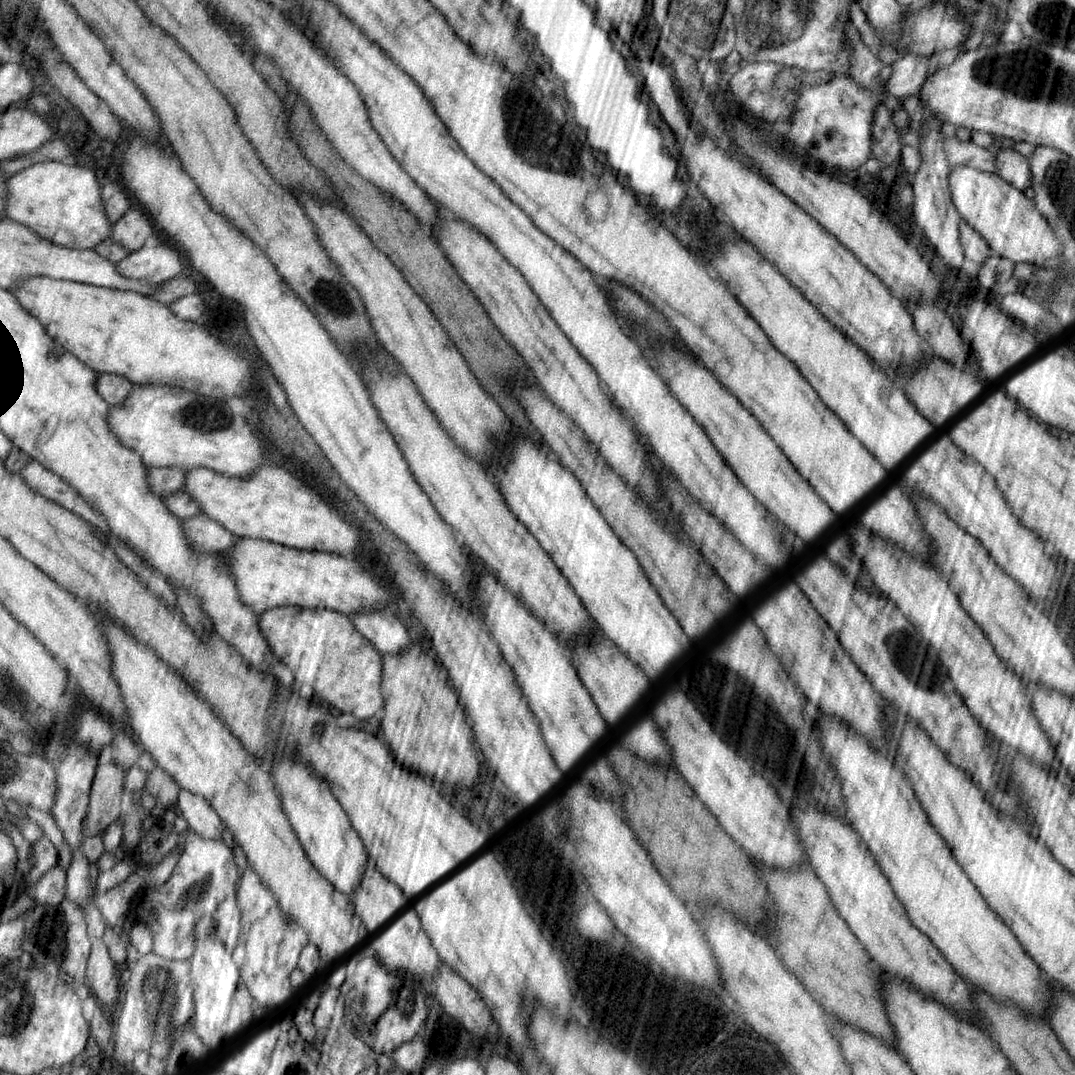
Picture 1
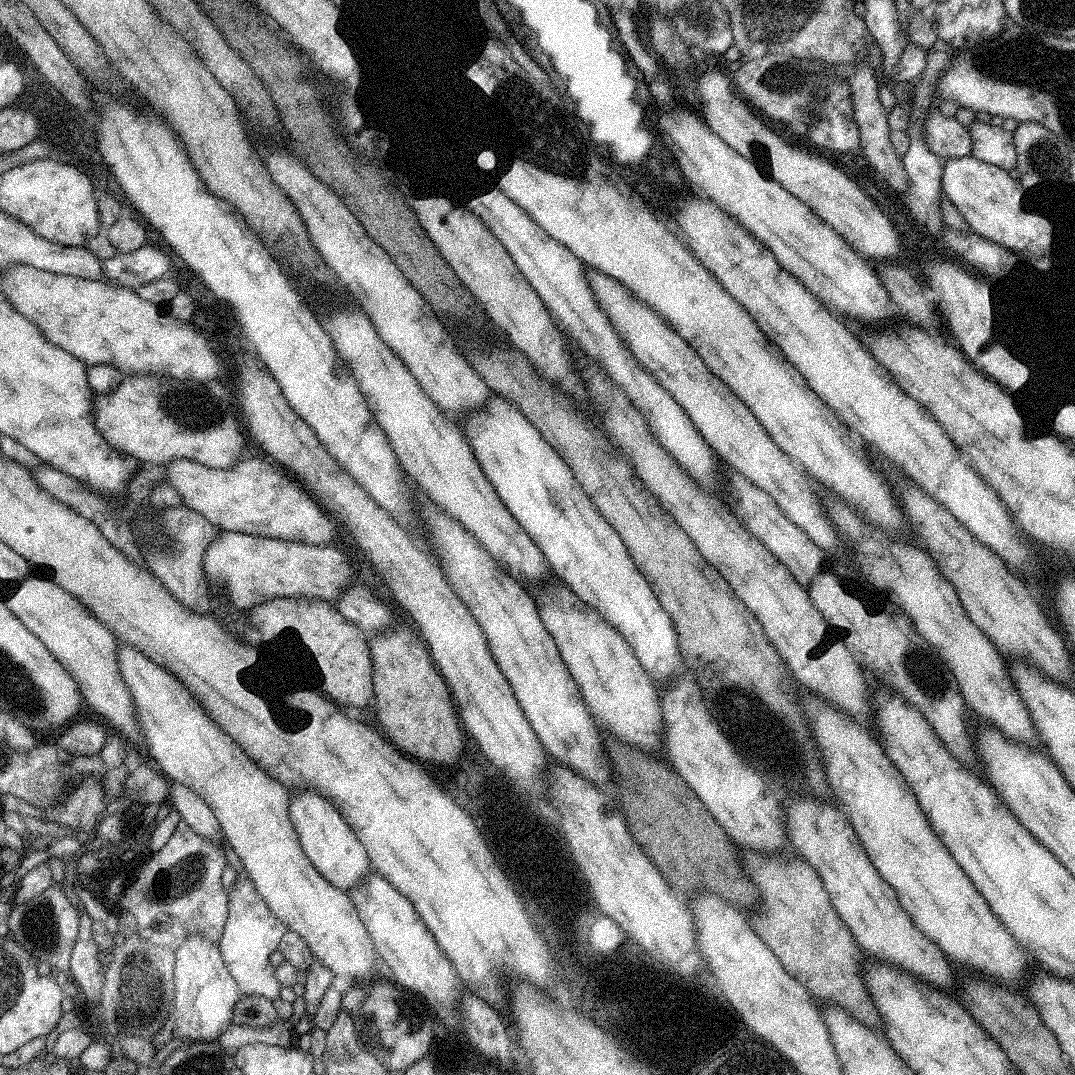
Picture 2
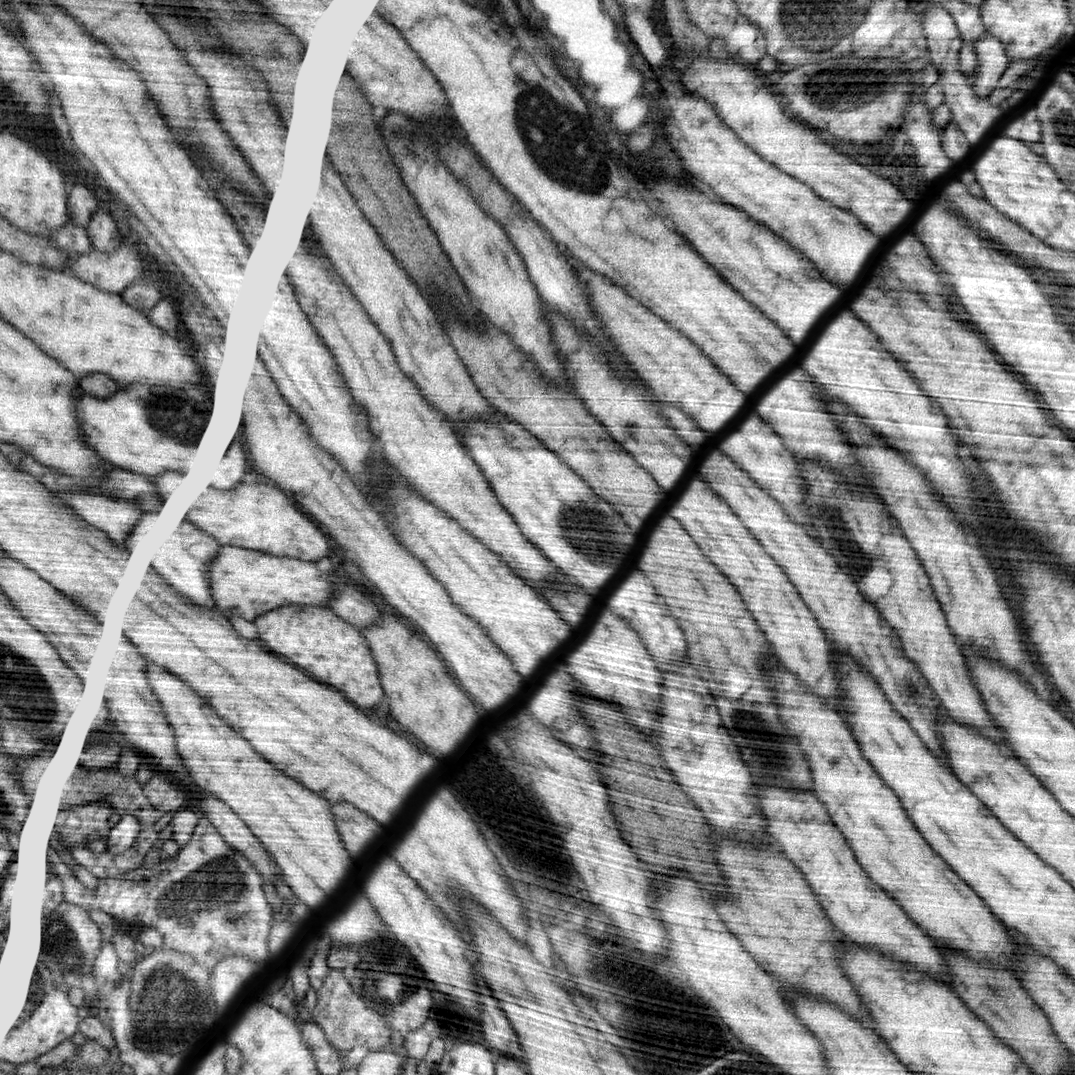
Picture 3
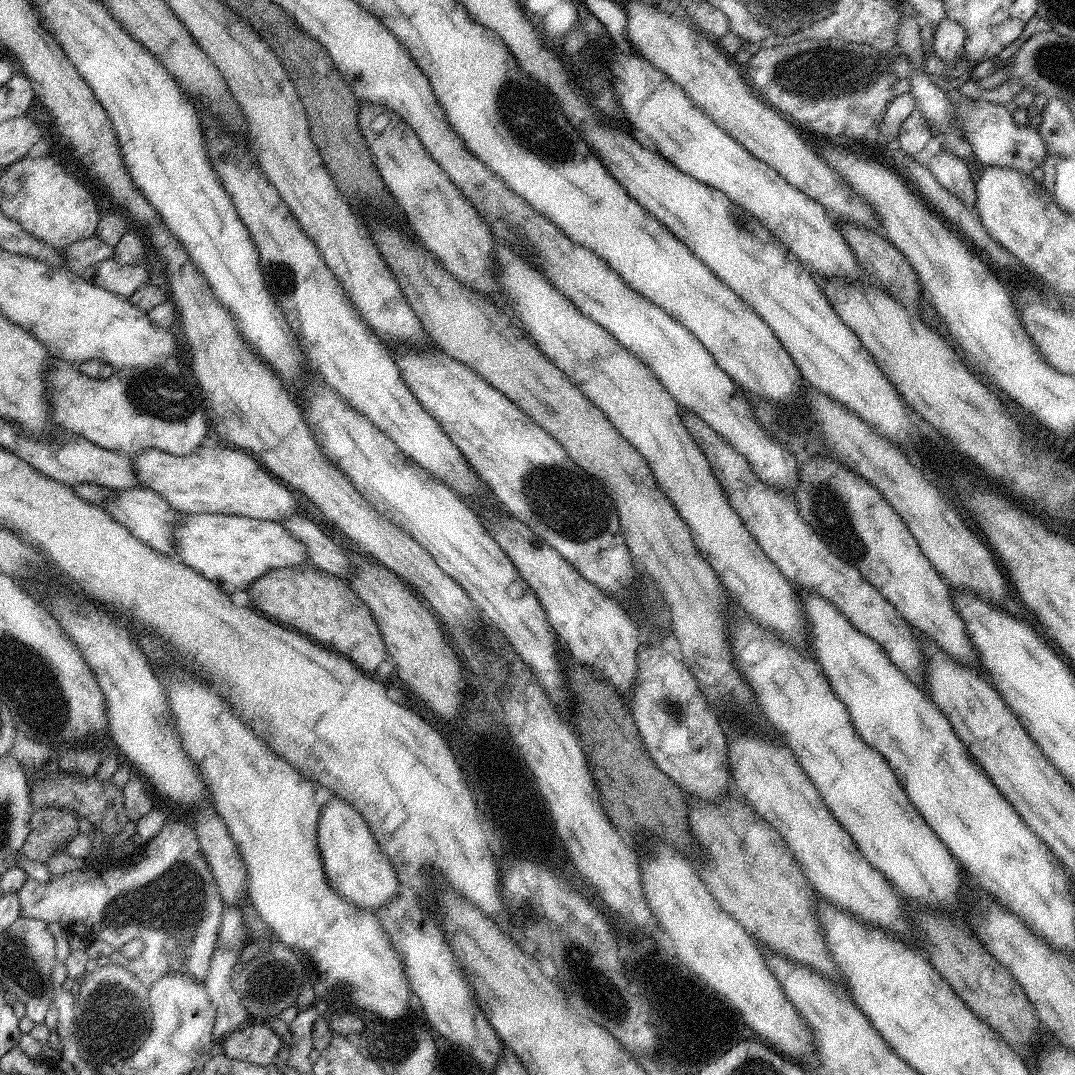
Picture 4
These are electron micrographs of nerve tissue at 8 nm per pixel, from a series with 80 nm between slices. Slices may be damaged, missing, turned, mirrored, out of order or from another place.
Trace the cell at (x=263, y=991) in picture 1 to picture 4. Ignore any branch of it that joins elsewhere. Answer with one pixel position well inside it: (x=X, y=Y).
(x=232, y=1016)

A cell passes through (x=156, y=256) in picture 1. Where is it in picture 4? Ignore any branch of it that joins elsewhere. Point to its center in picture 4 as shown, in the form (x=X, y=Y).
(x=110, y=275)

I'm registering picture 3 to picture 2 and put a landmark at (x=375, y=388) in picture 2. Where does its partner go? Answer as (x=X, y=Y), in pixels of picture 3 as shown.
(x=391, y=425)

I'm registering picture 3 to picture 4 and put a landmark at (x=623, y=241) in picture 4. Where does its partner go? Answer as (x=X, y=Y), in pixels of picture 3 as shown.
(x=639, y=257)

